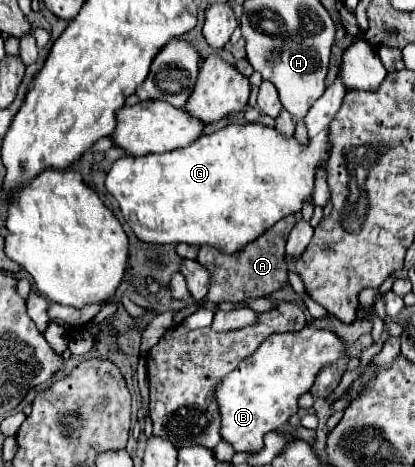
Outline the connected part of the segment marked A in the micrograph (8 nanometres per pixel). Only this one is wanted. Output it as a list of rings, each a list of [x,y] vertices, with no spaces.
[[[295,216],[281,218],[275,226],[265,230],[257,240],[247,244],[243,250],[235,254],[223,254],[213,246],[201,246],[199,262],[211,274],[211,288],[207,294],[209,302],[241,302],[247,298],[259,298],[275,292],[287,280],[285,266],[285,242],[289,238],[291,228],[295,226]]]

